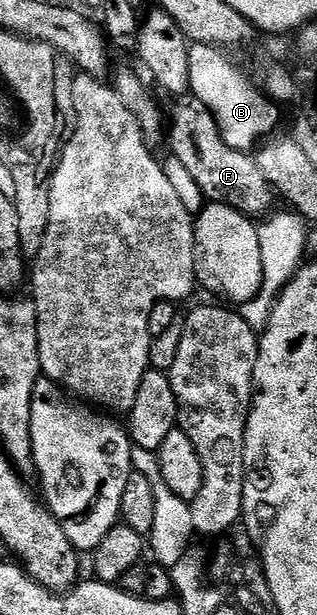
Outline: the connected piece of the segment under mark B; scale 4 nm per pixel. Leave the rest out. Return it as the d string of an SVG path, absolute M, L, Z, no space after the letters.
M193 45L190 48L190 85L191 93L204 108L217 120L219 131L229 145L238 147L257 147L274 132L277 125L278 106L260 88L249 82L249 77L228 57L224 48L215 45Z

